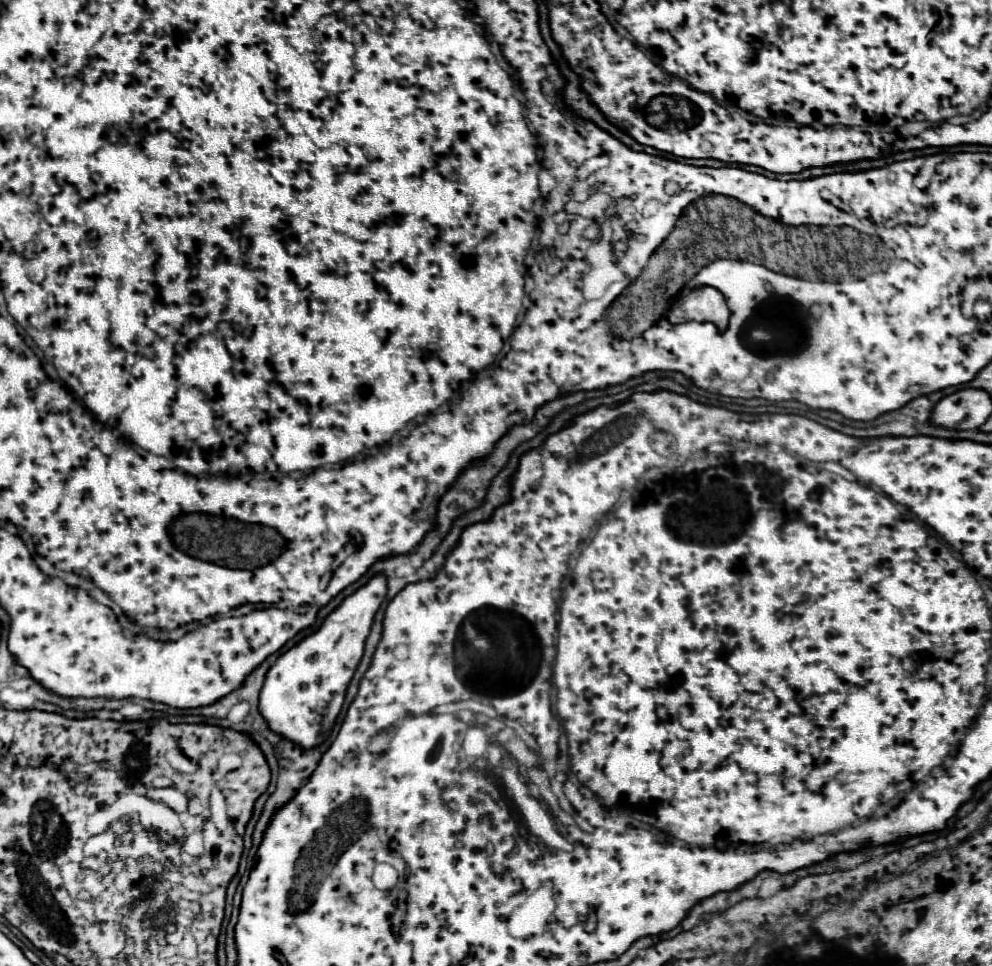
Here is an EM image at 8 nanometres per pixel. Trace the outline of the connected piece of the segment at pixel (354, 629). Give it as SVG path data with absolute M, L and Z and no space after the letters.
M375 575L367 585L357 589L335 611L331 611L315 633L285 651L267 671L259 697L259 711L275 733L299 743L303 749L319 745L331 733L347 685L361 661L363 643L369 635L375 611L383 603L385 595L387 577Z

